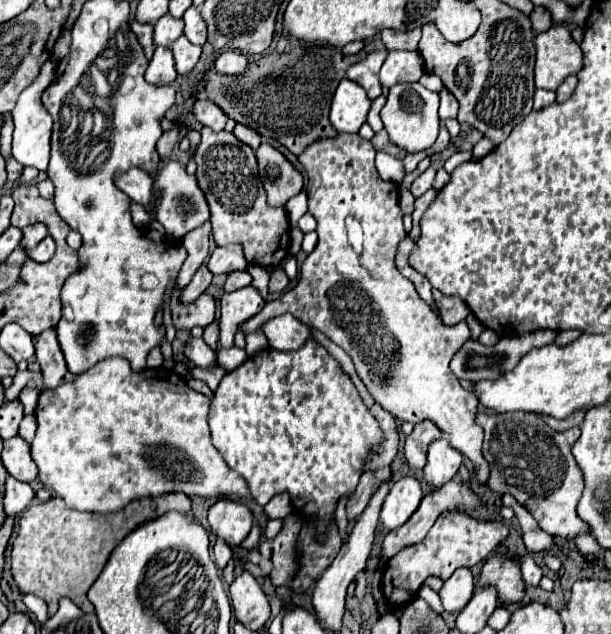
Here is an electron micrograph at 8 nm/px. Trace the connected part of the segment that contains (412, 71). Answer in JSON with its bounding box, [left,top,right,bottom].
[380,50,422,88]

